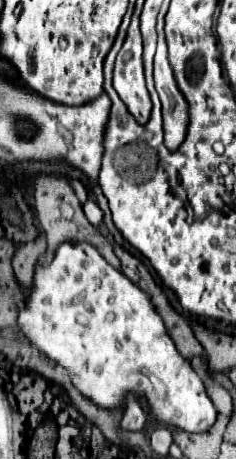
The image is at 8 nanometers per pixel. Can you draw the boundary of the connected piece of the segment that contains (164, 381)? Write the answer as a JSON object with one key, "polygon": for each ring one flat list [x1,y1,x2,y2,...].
{"polygon":[[64,243,58,247,54,261,48,267,36,267,34,289,28,293,28,305,18,317,20,329,30,339,32,347,48,355,56,365,62,365,72,383,100,407,118,407,126,403,126,393,146,397,150,415,166,427,202,433,216,421,216,409,208,399,196,371,182,355,178,355,166,327,156,315,148,295,144,295,122,271,114,269,88,243]]}

